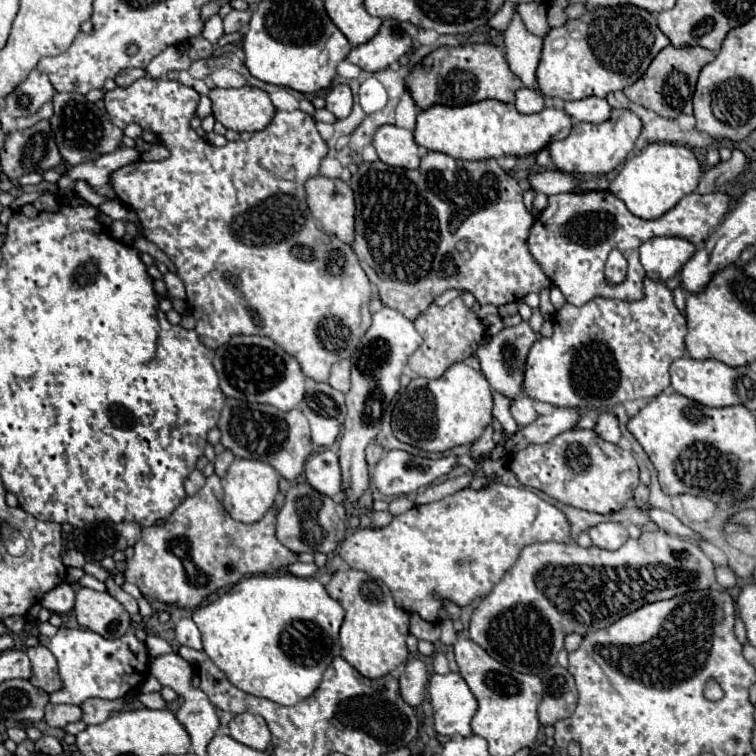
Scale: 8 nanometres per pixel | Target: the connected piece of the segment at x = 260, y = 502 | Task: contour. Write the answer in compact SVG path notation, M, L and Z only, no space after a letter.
M235 459L227 475L223 477L223 489L225 489L223 507L227 509L227 513L235 521L255 523L273 507L275 495L279 491L279 475L273 467L269 467L269 463L261 463L255 459Z

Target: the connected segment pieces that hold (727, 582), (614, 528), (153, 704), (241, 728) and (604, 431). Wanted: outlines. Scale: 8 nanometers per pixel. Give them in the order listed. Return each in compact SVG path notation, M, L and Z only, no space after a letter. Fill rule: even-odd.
M717 567L715 573L717 573L717 583L719 583L723 589L731 589L731 587L735 585L735 581L737 581L735 573L733 573L731 569L727 569L727 567Z
M599 523L597 527L589 529L589 535L595 547L609 549L609 551L619 549L629 539L627 529L621 523Z
M147 693L147 695L139 695L137 697L145 707L149 707L149 709L165 709L167 707L167 701L161 697L161 693Z
M239 713L229 723L231 737L251 749L265 751L271 743L271 733L263 717L253 713Z
M603 413L597 421L595 431L609 443L619 443L621 439L621 431L619 431L619 421L613 413Z

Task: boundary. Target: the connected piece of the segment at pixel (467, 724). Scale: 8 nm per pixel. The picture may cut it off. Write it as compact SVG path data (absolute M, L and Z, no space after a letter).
M459 673L433 675L429 679L429 695L435 713L435 731L447 737L471 735L471 719L477 711L477 699Z

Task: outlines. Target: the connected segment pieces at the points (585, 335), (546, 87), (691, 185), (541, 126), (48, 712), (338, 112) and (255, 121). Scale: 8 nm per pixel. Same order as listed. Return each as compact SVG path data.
M643 279L645 295L639 301L625 303L621 299L597 297L589 303L575 307L565 303L555 319L555 333L549 339L537 339L529 349L525 363L523 393L535 401L549 403L553 407L613 407L617 403L633 399L653 399L669 387L669 365L685 355L685 317L673 303L673 293L653 279Z
M623 5L587 11L579 19L551 29L545 37L541 63L537 67L537 85L545 97L563 101L577 101L591 95L607 97L617 89L633 85L667 45L669 39L657 27L655 17L645 9Z
M651 143L637 157L629 159L609 185L609 193L619 197L627 209L641 219L659 219L673 209L685 195L697 189L701 165L691 149L675 143Z
M479 101L465 107L435 105L419 111L415 141L429 151L447 153L455 159L499 159L505 155L527 157L545 149L553 139L565 139L571 133L571 117L563 109L547 107L533 115L519 113L513 105L501 101Z
M47 703L45 707L45 721L51 727L65 727L67 723L81 719L81 709L77 705L53 705Z
M349 85L331 87L325 101L327 101L325 105L327 111L331 111L337 119L345 119L351 113L351 105L353 105L353 95L351 95Z
M215 87L209 93L213 101L213 115L227 129L237 133L257 133L265 129L273 115L275 105L271 103L267 91L257 87L241 87L241 89L219 89Z

